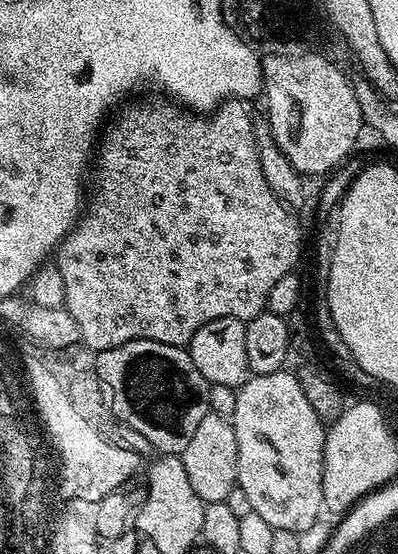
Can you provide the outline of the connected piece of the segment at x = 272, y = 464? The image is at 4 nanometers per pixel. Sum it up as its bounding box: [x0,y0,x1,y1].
[230,369,326,531]

